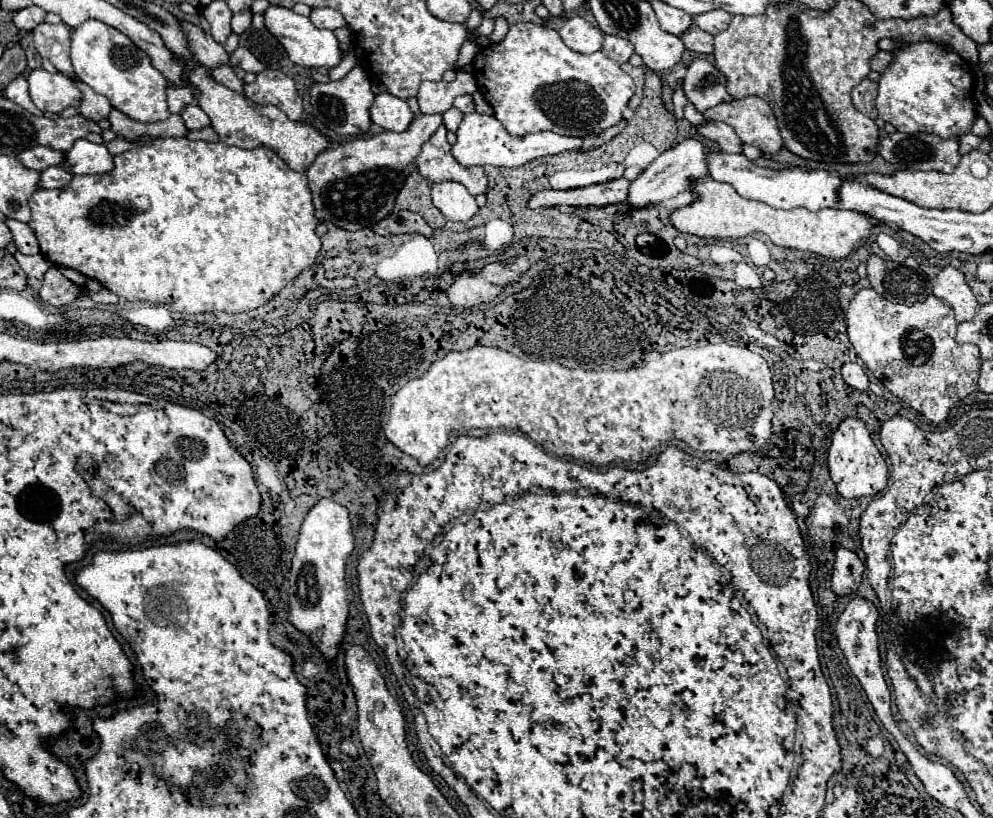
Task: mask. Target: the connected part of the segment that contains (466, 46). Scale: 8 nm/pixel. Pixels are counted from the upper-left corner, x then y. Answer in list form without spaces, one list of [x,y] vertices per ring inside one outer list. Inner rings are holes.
[[[465,41],[460,49],[458,59],[454,65],[454,68],[460,68],[462,66],[471,64],[479,52],[479,48],[471,43],[470,41]]]

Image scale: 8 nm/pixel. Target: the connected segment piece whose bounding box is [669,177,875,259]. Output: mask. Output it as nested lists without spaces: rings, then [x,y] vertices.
[[[711,177],[691,179],[691,193],[695,195],[695,201],[691,205],[675,209],[669,215],[669,223],[681,233],[691,233],[707,239],[741,239],[749,233],[765,233],[779,247],[811,251],[831,259],[843,259],[859,241],[871,235],[871,229],[875,225],[869,215],[847,209],[773,209],[769,205],[763,205],[761,201],[741,199],[733,185],[715,181]]]

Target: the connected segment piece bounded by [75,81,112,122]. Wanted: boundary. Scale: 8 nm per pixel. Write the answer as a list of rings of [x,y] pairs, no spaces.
[[[75,81],[75,85],[83,93],[83,99],[81,99],[81,105],[79,105],[80,114],[94,122],[99,122],[109,116],[112,105],[105,96],[101,97],[101,95],[95,94],[95,91],[87,83]]]

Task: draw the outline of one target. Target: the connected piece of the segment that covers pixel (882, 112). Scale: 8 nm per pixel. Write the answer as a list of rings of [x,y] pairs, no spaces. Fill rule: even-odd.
[[[933,41],[913,43],[901,51],[895,51],[891,67],[887,67],[879,79],[875,107],[879,117],[895,125],[897,131],[935,133],[943,139],[961,137],[971,129],[977,117],[971,87],[971,67],[957,53]]]

